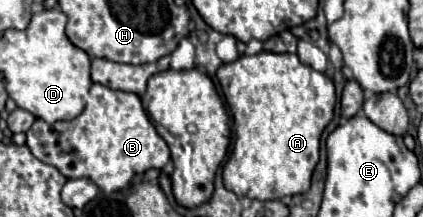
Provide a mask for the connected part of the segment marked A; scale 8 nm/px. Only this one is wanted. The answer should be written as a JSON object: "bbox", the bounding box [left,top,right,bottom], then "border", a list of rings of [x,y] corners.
{"bbox":[217,50,335,200],"border":[[[265,50],[255,56],[243,54],[235,62],[223,64],[217,70],[217,78],[227,100],[235,133],[233,152],[223,166],[225,188],[233,190],[239,198],[247,196],[253,200],[279,200],[283,196],[305,194],[319,158],[321,132],[331,122],[335,110],[333,80],[327,74],[301,64],[297,54],[275,54]]]}

